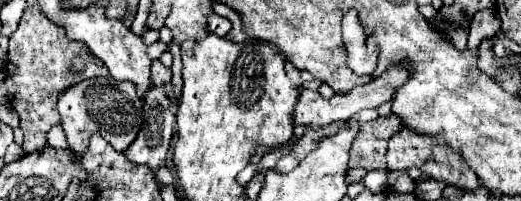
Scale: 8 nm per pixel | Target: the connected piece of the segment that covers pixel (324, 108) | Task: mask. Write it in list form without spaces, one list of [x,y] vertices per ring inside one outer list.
[[[395,64],[395,66],[389,66],[381,76],[375,78],[375,82],[369,82],[369,84],[363,84],[363,86],[355,86],[351,88],[349,92],[345,94],[335,94],[331,100],[325,100],[317,90],[303,90],[301,96],[299,96],[299,102],[297,102],[297,130],[295,130],[295,142],[303,136],[303,128],[313,128],[313,130],[319,130],[323,126],[329,126],[331,122],[335,120],[347,120],[351,118],[353,114],[357,114],[359,110],[379,108],[381,104],[389,102],[395,94],[395,90],[405,84],[409,78],[409,70],[405,70],[403,66]]]

